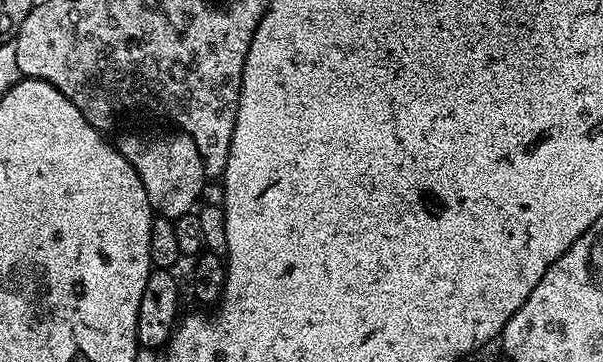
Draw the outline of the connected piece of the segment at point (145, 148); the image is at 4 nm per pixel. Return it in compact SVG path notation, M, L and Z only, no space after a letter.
M184 133L169 135L166 139L144 139L141 135L125 135L119 142L121 156L139 173L143 189L147 189L147 201L154 212L165 219L174 220L188 215L198 206L197 198L205 187L205 166L195 149L195 141Z

